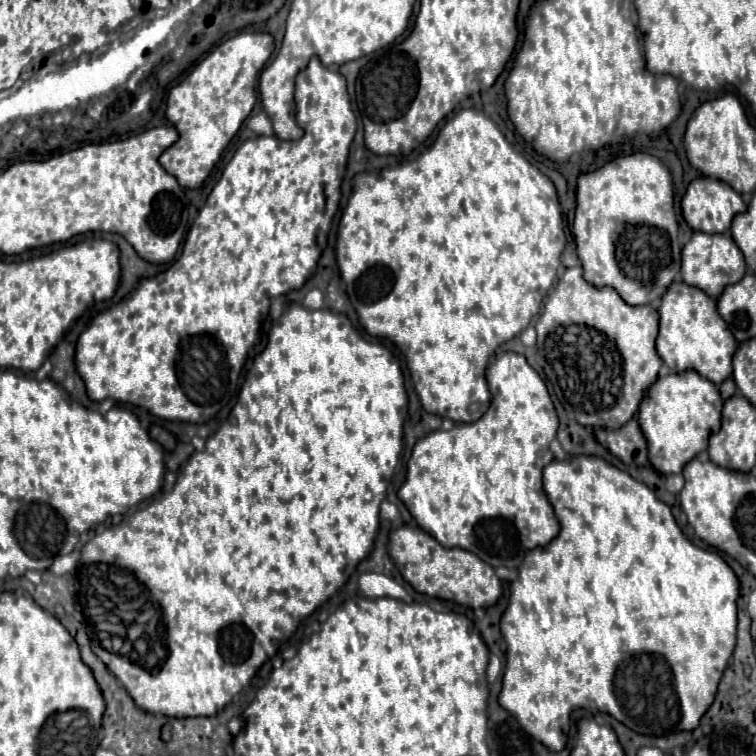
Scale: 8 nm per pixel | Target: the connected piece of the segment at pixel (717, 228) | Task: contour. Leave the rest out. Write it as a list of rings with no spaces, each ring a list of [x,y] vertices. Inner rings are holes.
[[[708,176],[692,180],[682,198],[684,220],[702,232],[726,232],[732,216],[744,208],[744,198],[734,188]]]

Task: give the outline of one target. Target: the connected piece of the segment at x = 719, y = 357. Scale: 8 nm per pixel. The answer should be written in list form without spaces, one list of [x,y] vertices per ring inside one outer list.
[[[672,282],[666,294],[662,296],[658,314],[660,332],[656,338],[656,352],[672,372],[696,368],[696,372],[700,372],[714,384],[720,384],[732,374],[732,352],[736,352],[736,340],[728,336],[724,320],[716,316],[716,302],[708,294],[684,282]]]

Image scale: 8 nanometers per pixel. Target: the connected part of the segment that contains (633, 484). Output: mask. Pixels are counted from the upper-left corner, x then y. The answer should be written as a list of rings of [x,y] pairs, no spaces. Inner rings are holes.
[[[572,456],[570,460],[552,460],[550,464],[544,466],[542,470],[542,490],[548,498],[548,502],[552,504],[554,512],[556,512],[556,518],[558,518],[558,524],[560,524],[560,532],[558,536],[548,542],[546,546],[542,548],[534,548],[534,550],[528,550],[524,560],[522,560],[522,566],[518,568],[518,578],[514,582],[510,582],[510,598],[508,598],[508,606],[500,618],[500,630],[502,630],[502,638],[506,640],[508,644],[508,650],[506,650],[506,672],[504,672],[504,678],[502,678],[502,690],[500,690],[500,696],[498,696],[498,702],[500,706],[504,706],[512,716],[516,716],[516,720],[520,718],[520,726],[536,740],[540,740],[544,746],[552,748],[552,750],[562,750],[566,746],[566,734],[570,730],[570,712],[574,708],[586,708],[586,710],[598,710],[598,712],[608,712],[610,716],[614,716],[618,722],[626,724],[630,730],[638,732],[638,734],[654,734],[654,736],[662,736],[664,732],[680,732],[680,730],[694,730],[700,722],[700,718],[704,716],[704,712],[708,710],[708,706],[712,704],[712,696],[716,692],[716,684],[720,682],[720,672],[724,672],[724,668],[728,666],[728,660],[732,656],[732,650],[734,650],[734,644],[736,644],[736,598],[738,598],[738,578],[736,574],[732,572],[732,568],[714,552],[706,552],[706,550],[700,550],[696,548],[684,534],[682,530],[678,528],[678,524],[674,522],[674,516],[670,512],[670,508],[660,502],[656,498],[656,494],[642,482],[634,480],[628,472],[622,472],[618,470],[616,466],[604,462],[602,458],[598,456]]]

